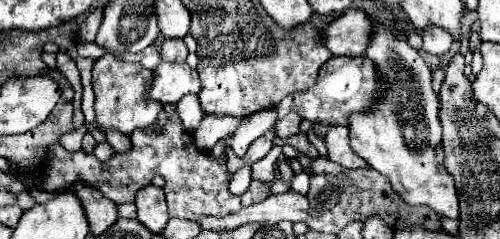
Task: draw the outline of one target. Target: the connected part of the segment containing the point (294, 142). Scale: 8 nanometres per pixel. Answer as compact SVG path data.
M297 133L297 135L287 137L287 139L279 139L277 137L275 145L291 145L291 147L295 147L297 151L301 151L301 153L305 153L309 157L319 157L319 151L313 147L313 143L307 139L305 133Z

